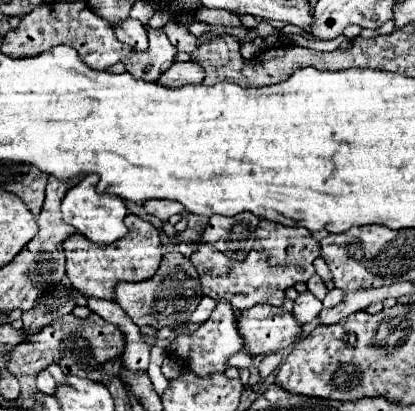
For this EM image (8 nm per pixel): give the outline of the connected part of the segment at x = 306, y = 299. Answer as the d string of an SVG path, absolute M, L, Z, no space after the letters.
M303 292L303 294L299 294L299 298L295 300L293 316L295 316L295 320L303 326L303 324L311 322L313 318L317 318L321 310L323 310L323 304L321 304L311 292Z

